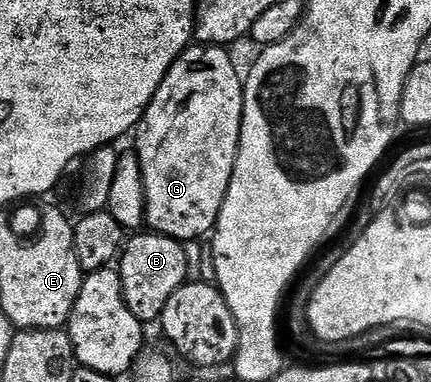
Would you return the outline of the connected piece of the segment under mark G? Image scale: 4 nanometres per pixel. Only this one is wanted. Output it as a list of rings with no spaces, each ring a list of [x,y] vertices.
[[[195,43],[188,47],[169,67],[134,134],[133,149],[139,155],[145,179],[147,225],[154,232],[164,233],[174,241],[192,243],[198,237],[206,238],[214,230],[215,220],[219,217],[233,179],[241,139],[245,81],[241,73],[239,77],[235,61],[227,53],[230,52],[226,48],[217,45]]]

